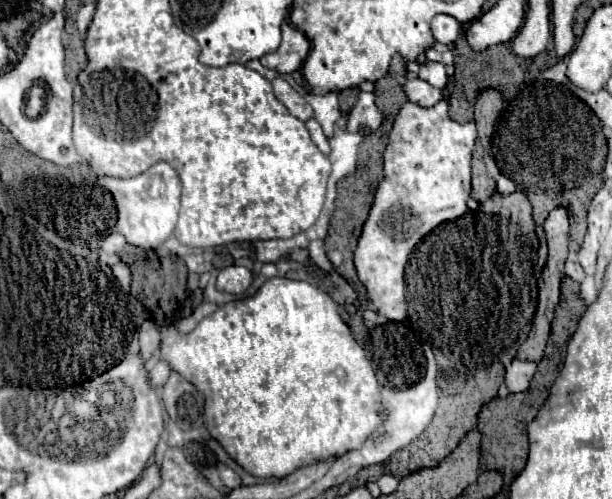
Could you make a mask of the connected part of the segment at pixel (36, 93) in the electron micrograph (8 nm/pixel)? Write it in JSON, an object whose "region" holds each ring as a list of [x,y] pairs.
{"region":[[[33,86],[29,92],[29,98],[27,98],[27,114],[31,118],[36,118],[37,114],[43,112],[45,100],[47,100],[47,90],[43,86]]]}

